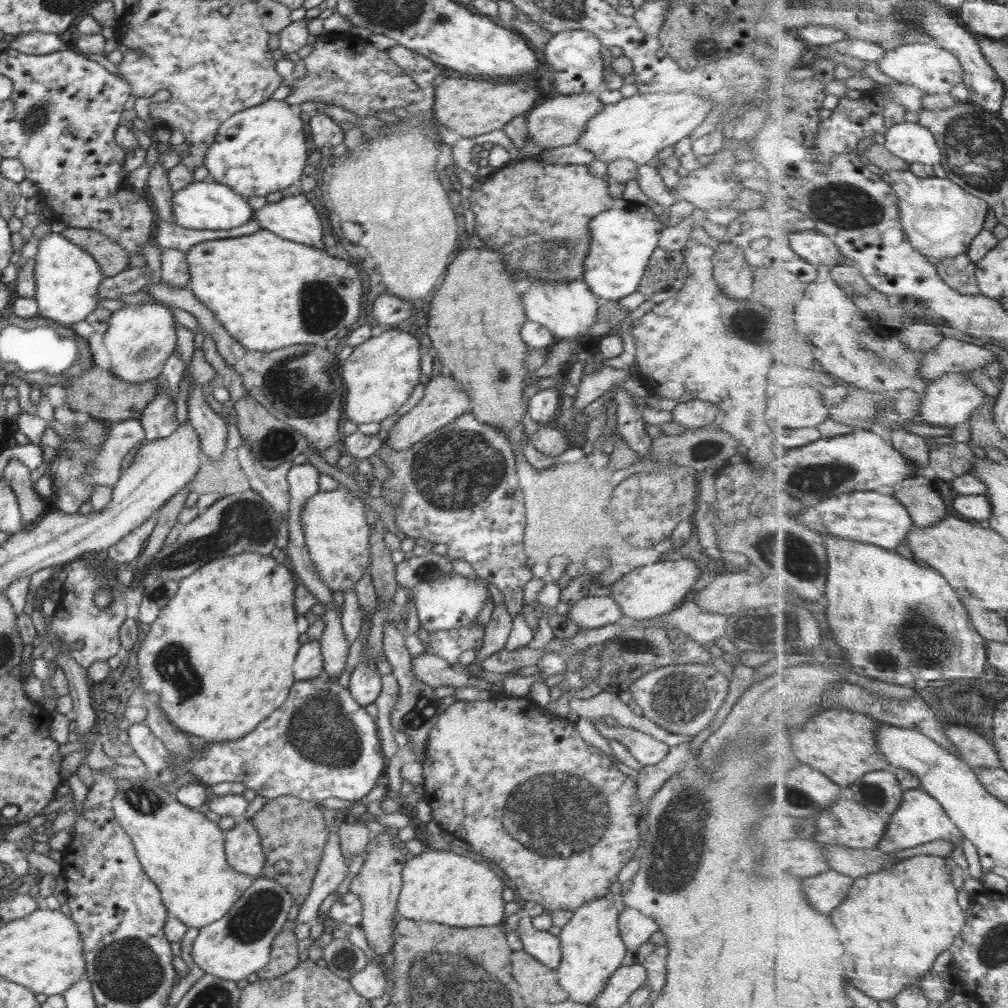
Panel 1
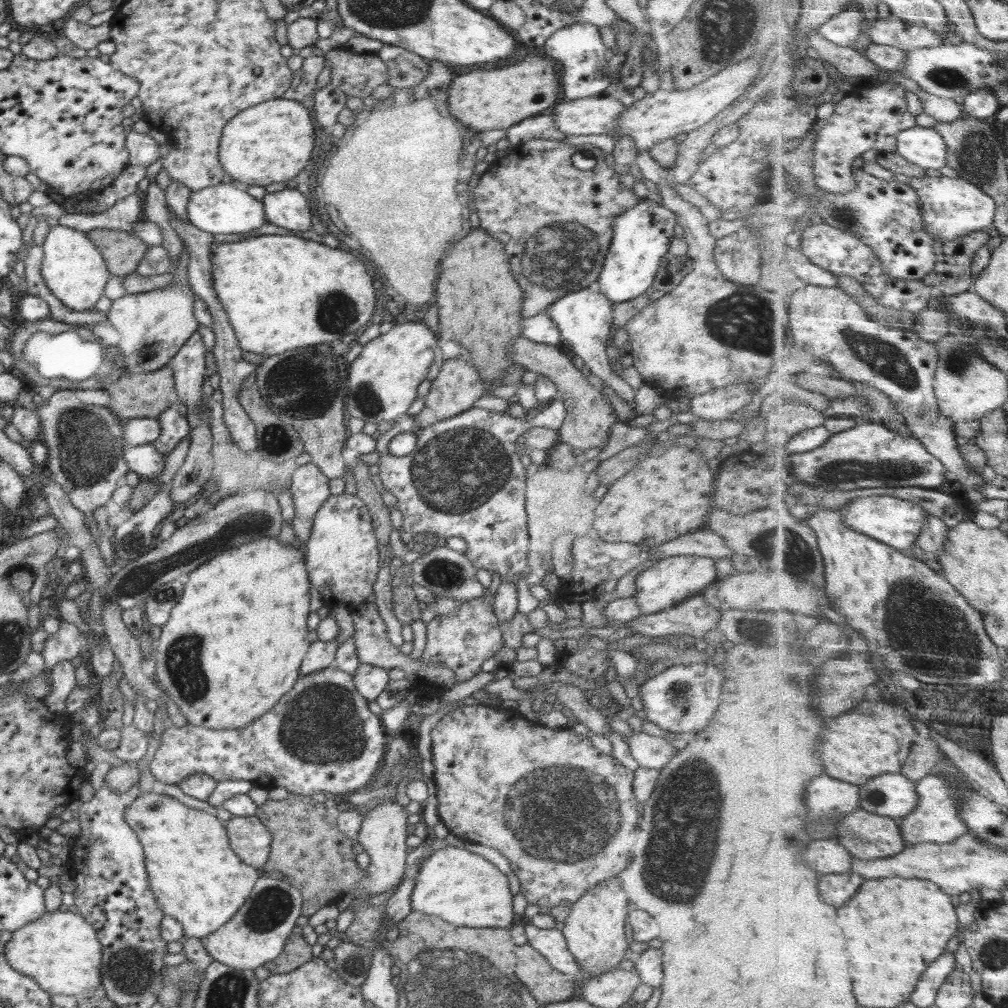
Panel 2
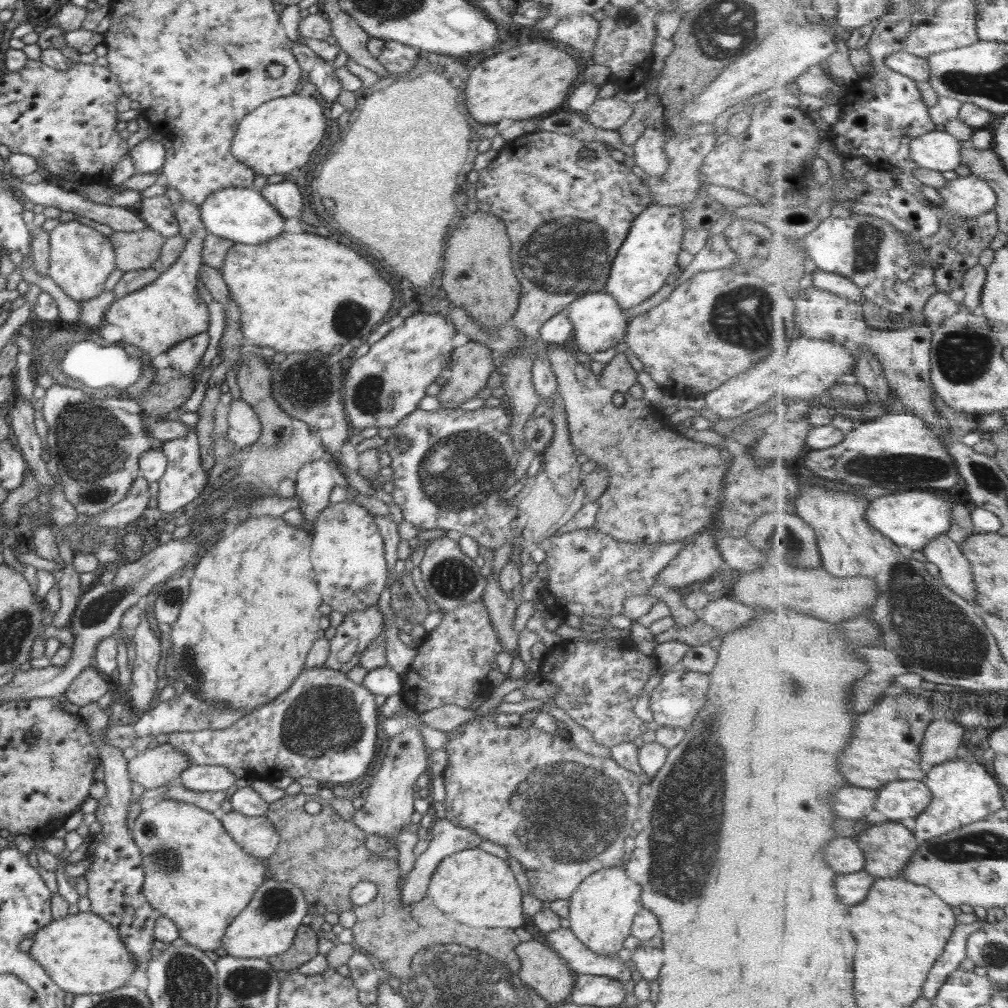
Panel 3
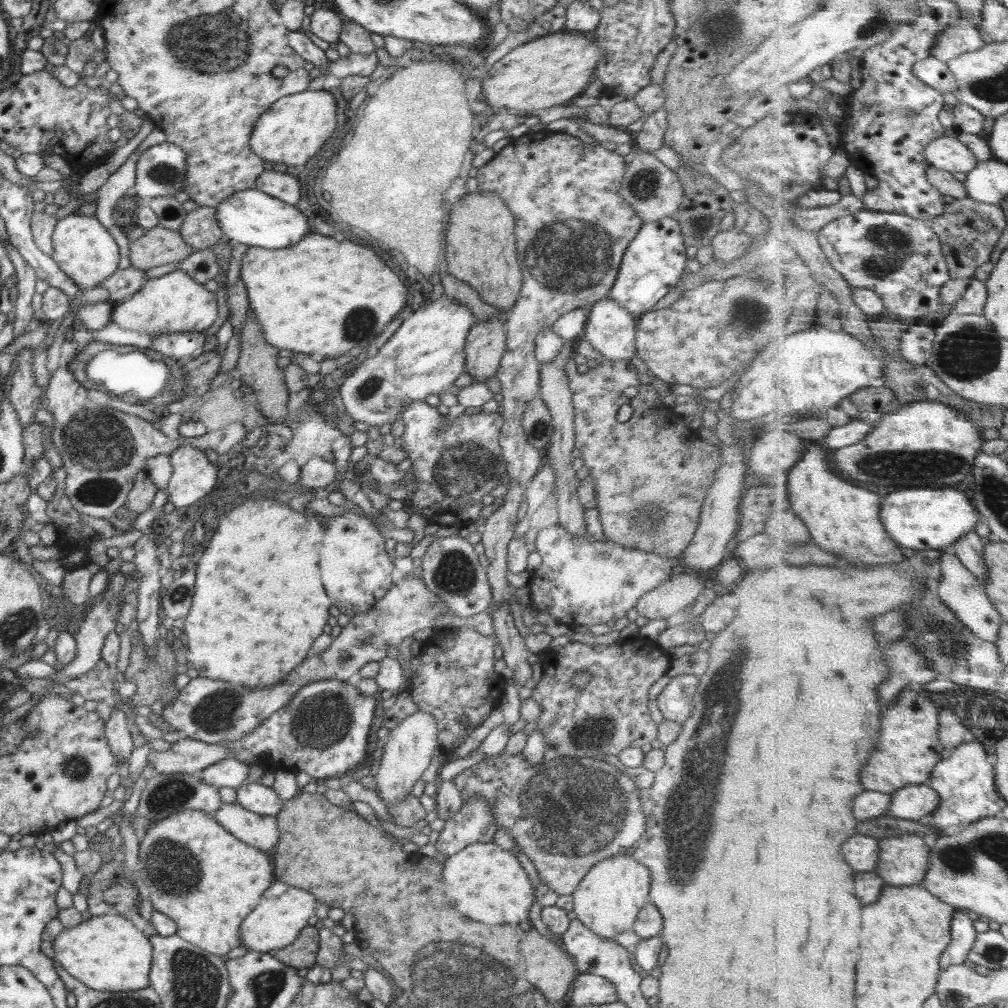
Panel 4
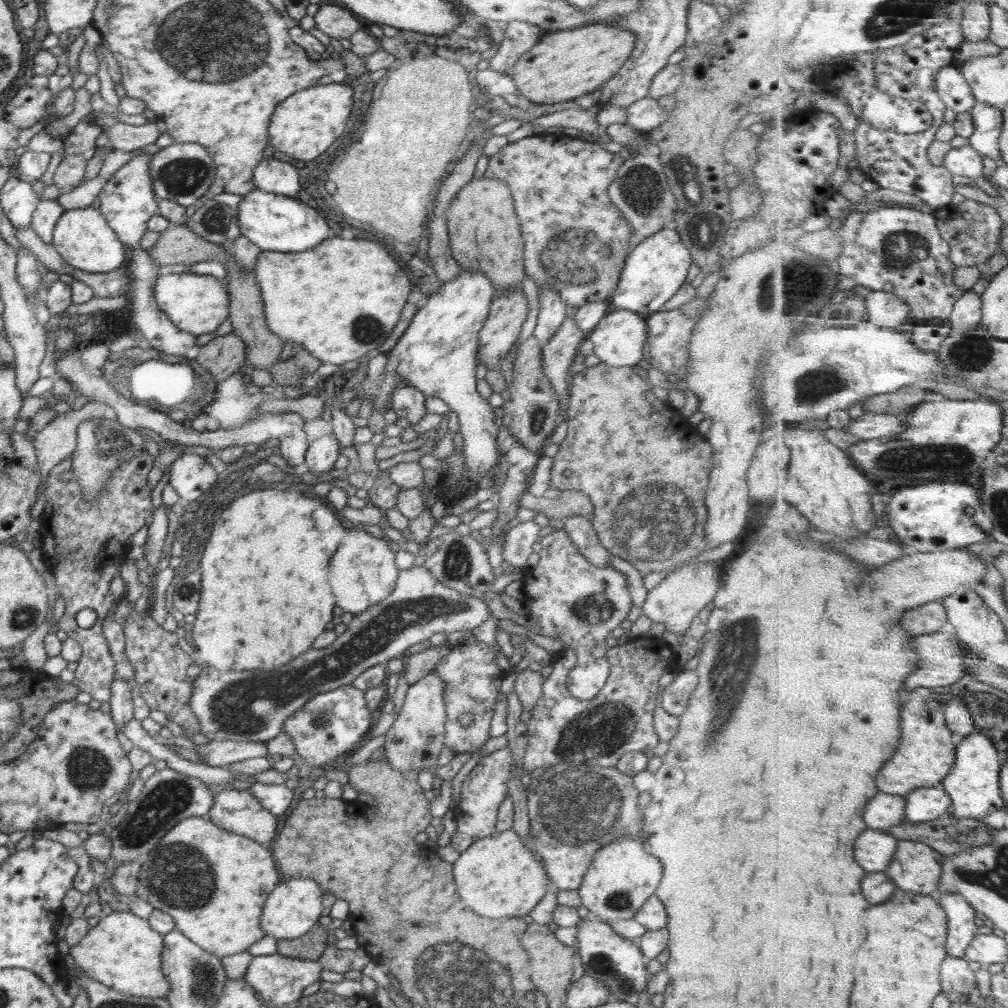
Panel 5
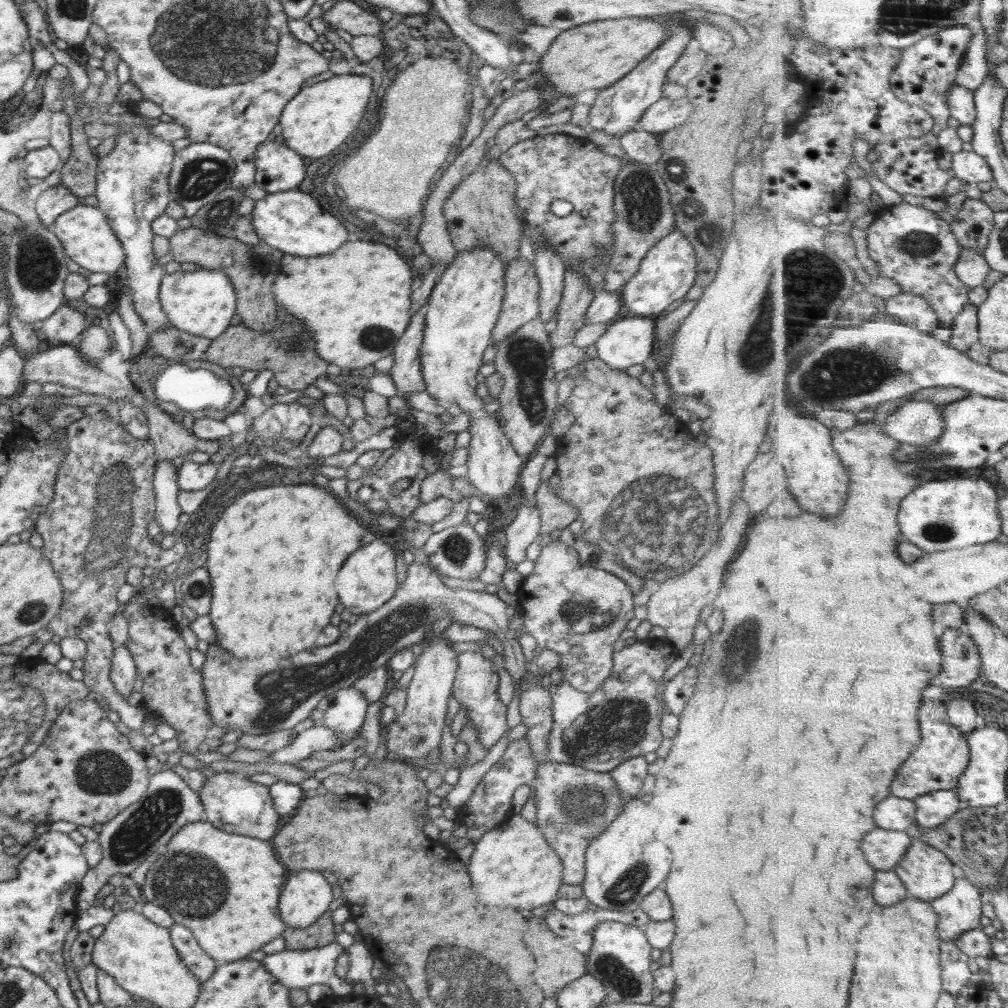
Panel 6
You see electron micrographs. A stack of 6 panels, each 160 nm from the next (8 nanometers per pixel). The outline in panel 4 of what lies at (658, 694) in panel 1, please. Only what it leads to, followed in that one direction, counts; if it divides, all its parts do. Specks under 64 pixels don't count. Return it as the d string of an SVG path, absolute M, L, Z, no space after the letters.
M692 674L670 678L657 698L664 719L682 724L690 717L694 709L693 697L699 686L698 678Z

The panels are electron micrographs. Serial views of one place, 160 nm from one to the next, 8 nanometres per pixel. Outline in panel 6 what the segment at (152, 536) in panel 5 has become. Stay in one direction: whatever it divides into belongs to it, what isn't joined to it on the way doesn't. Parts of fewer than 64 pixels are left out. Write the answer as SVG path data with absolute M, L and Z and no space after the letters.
M158 460L153 476L155 492L154 519L160 524L161 532L171 534L178 526L178 517L182 514L177 503L177 494L181 489L178 486L178 467L172 465L171 460Z

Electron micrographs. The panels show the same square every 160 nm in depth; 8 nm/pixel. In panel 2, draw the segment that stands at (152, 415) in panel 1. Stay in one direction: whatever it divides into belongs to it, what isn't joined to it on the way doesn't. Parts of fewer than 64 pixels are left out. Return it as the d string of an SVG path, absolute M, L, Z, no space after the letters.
M168 407L163 410L156 419L160 423L161 433L151 444L156 451L167 456L174 451L181 440L190 435L191 426L186 417L180 415L175 407Z

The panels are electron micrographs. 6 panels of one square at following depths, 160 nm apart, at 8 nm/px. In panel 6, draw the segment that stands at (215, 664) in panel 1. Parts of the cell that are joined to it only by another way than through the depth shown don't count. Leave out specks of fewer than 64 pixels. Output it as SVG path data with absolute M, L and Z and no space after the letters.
M312 482L271 486L270 488L262 488L262 490L254 490L254 492L248 491L224 510L222 517L211 529L212 538L207 543L208 557L204 564L212 580L212 606L210 606L209 617L216 632L216 644L224 648L224 651L228 651L230 655L241 660L265 656L280 659L289 658L292 654L315 647L316 639L322 632L322 628L330 624L330 618L334 616L334 608L340 604L336 590L334 590L334 574L338 574L340 564L344 564L344 560L352 552L356 552L356 550L361 549L361 546L366 546L376 539L376 535L370 532L369 525L354 519L352 513L348 513L347 510L333 492Z

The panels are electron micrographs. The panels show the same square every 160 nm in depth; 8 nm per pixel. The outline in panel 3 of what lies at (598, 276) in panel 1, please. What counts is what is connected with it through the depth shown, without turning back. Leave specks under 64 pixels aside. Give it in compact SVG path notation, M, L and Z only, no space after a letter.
M651 203L632 222L632 228L620 246L605 282L605 292L615 298L623 311L642 304L657 293L676 268L678 254L683 250L681 245L685 228L682 216L679 206L654 206Z

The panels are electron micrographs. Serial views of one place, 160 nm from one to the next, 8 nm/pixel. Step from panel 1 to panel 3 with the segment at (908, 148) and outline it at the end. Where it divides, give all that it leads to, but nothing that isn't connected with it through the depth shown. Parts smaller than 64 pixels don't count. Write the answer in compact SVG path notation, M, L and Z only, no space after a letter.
M936 129L911 144L912 158L920 164L939 172L955 171L964 165L963 142L946 130Z

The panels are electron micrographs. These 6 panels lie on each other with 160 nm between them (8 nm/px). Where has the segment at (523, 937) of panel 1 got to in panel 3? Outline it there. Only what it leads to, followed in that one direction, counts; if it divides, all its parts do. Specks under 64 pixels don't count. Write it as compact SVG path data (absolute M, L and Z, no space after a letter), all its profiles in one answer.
M558 928L544 934L544 942L558 953L566 962L565 965L574 974L590 974L597 977L610 977L626 984L636 976L628 966L614 956L600 956L592 952L578 940L570 928Z

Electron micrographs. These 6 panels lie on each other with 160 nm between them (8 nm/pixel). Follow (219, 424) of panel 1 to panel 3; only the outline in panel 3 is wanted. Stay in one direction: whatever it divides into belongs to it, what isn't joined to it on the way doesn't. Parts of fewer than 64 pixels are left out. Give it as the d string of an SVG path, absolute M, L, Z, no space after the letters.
M203 332L171 346L164 352L168 357L170 367L179 370L182 374L191 374L204 356L208 341L208 333Z

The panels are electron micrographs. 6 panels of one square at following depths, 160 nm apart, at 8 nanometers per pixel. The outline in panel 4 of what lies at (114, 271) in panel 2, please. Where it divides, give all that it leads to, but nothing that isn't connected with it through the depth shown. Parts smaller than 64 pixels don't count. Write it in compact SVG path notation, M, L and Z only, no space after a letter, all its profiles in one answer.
M157 225L138 240L130 242L130 262L132 267L147 271L154 266L180 262L194 249L184 243L180 232Z

